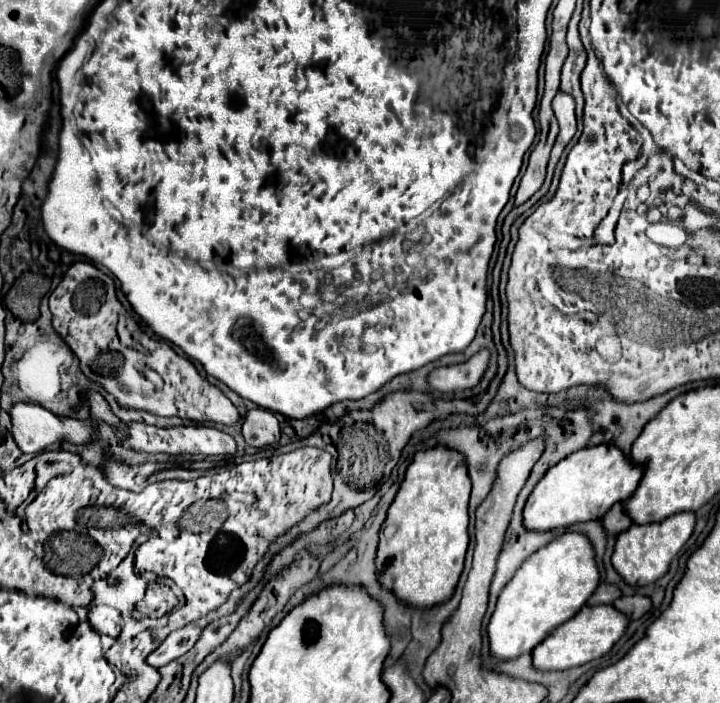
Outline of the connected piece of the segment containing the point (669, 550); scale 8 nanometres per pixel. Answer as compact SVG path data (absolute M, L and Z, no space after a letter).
M680 512L674 514L662 522L652 524L632 524L626 532L620 532L616 538L616 548L612 554L612 564L618 570L618 574L632 586L646 586L662 578L676 552L688 542L696 526L696 516L692 512Z

